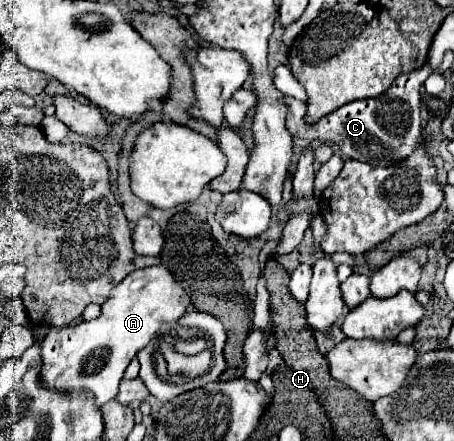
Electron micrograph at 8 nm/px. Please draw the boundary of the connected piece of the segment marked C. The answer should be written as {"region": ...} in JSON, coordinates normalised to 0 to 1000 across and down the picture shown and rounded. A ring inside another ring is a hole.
{"region":[[[934,150],[925,159],[912,159],[903,168],[885,168],[850,213],[837,213],[833,222],[806,222],[767,231],[762,240],[718,259],[692,281],[678,281],[670,272],[674,236],[643,218],[626,218],[626,231],[634,240],[630,259],[630,290],[643,308],[670,313],[683,322],[709,322],[744,331],[749,345],[762,358],[815,367],[819,376],[855,376],[877,363],[890,363],[899,349],[912,345],[912,336],[925,322],[930,286],[925,286],[925,195],[938,186],[938,177],[952,168],[947,150]]]}

